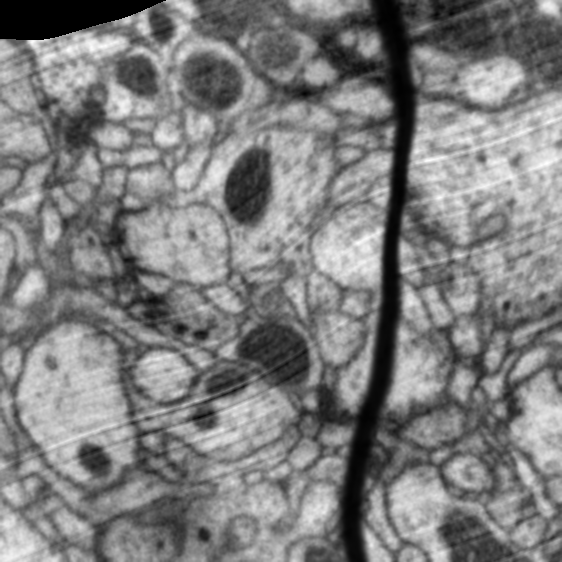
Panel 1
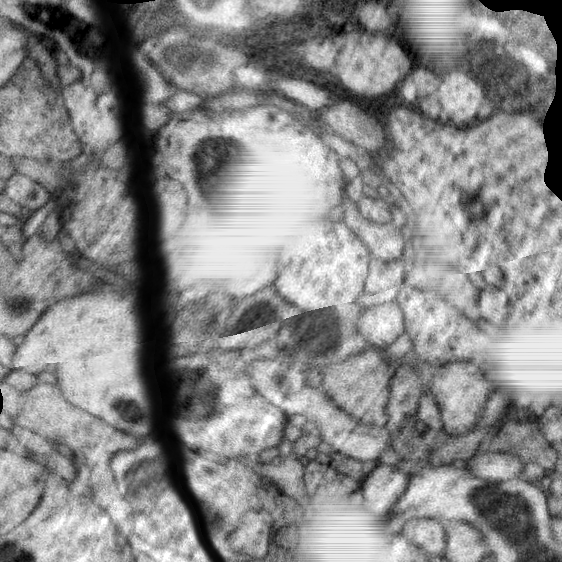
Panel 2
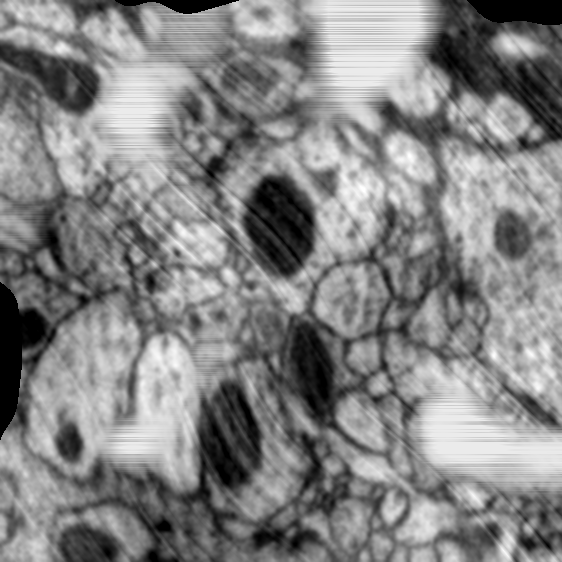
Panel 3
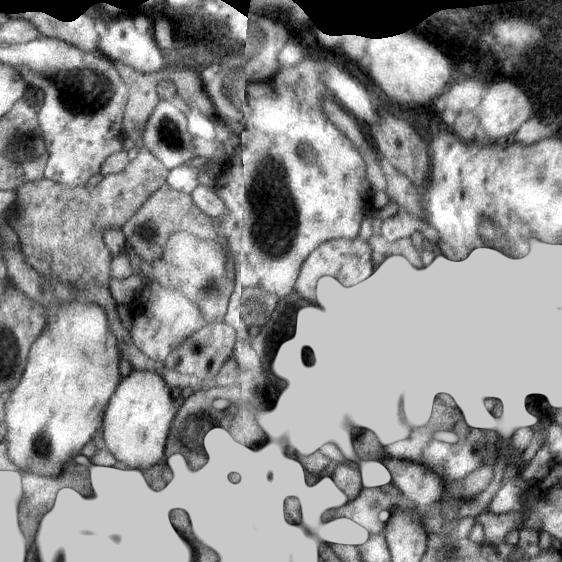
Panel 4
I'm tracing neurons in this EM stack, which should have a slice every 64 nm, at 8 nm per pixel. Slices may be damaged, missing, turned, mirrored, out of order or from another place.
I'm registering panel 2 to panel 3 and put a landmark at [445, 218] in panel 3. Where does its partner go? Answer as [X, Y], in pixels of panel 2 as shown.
[404, 190]

